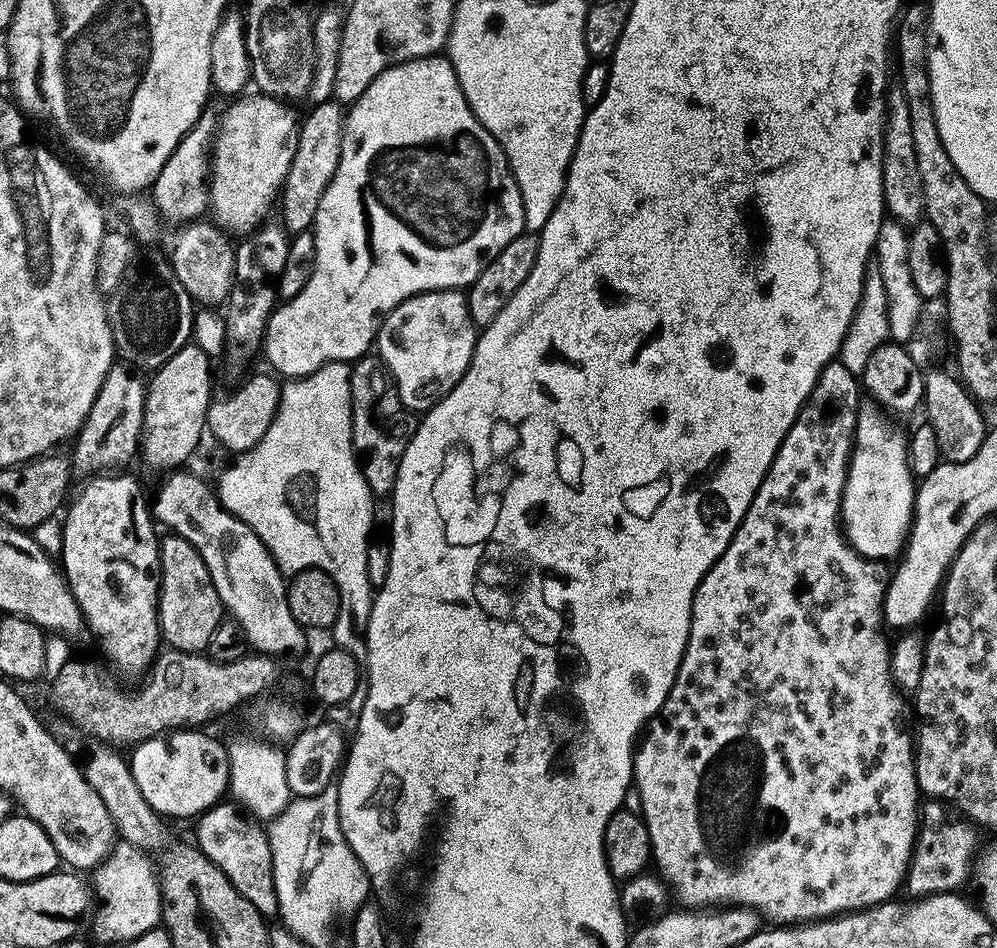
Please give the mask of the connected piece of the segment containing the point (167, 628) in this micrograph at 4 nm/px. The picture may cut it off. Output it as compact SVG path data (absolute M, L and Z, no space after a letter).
M172 534L167 537L160 545L160 630L162 633L162 640L165 645L173 652L199 652L201 654L207 653L210 642L214 638L214 634L218 630L218 626L224 623L226 613L224 611L224 604L218 598L218 590L214 590L214 582L210 578L210 570L206 570L206 562L202 558L202 554L198 554L198 550L194 550L194 546L190 546L190 542L186 542L182 537Z

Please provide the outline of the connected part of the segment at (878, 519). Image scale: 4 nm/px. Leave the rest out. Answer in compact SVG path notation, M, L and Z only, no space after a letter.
M861 407L860 421L856 423L856 443L852 453L852 465L848 467L848 481L840 518L844 526L844 534L859 556L864 556L873 562L888 562L884 560L895 561L908 543L912 522L916 518L918 480L912 472L909 437L903 436L898 429L891 428L887 420L889 417L879 407L871 407Z

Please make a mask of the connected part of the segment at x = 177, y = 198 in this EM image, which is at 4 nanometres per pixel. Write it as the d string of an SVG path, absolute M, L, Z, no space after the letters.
M212 110L205 111L204 116L186 134L186 138L174 150L170 162L162 170L154 185L154 203L156 210L165 221L167 219L177 226L187 226L199 221L210 208L210 149L216 143L216 134L221 117Z

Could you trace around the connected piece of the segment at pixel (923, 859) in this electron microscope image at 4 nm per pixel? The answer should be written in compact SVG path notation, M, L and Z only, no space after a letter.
M943 802L923 805L920 818L920 835L916 838L916 853L908 868L906 892L912 900L924 900L928 896L942 896L961 891L964 883L974 876L974 865L981 851L977 825Z

